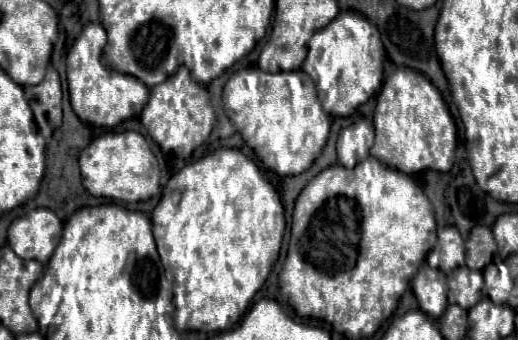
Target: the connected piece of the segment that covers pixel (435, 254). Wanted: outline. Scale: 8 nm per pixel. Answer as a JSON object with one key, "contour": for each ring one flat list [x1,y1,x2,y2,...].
{"contour":[[447,226,439,232,437,246,429,252,423,266,425,264,445,274,465,264,465,242,455,226]]}

